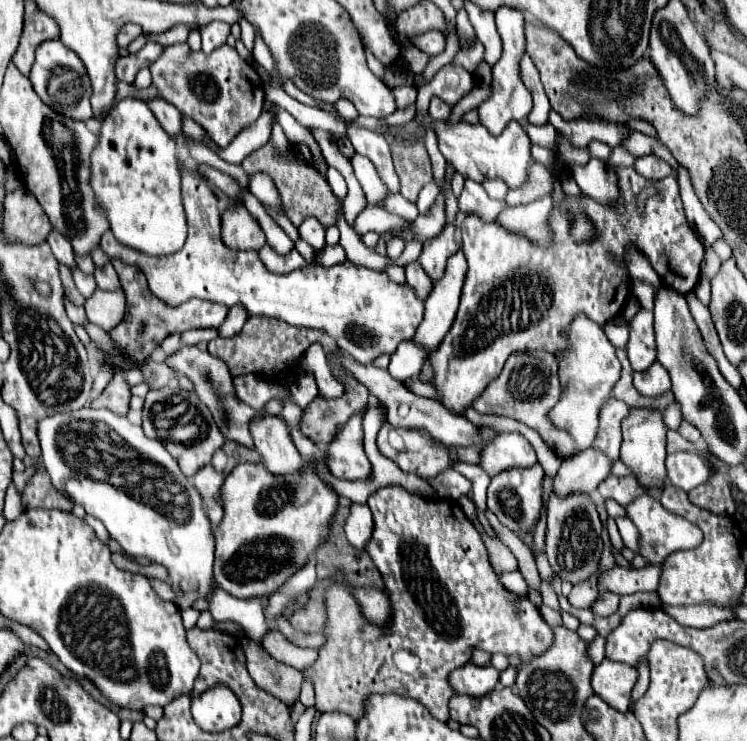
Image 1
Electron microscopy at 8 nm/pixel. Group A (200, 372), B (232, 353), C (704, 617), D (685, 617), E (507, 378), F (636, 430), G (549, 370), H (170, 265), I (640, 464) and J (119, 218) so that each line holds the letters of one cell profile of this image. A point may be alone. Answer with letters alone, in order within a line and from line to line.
A
B
C D
E G
F I
H
J

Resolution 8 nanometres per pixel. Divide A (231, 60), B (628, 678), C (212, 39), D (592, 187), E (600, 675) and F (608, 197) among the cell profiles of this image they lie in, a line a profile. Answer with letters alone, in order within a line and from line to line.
A
B E
C
D F

